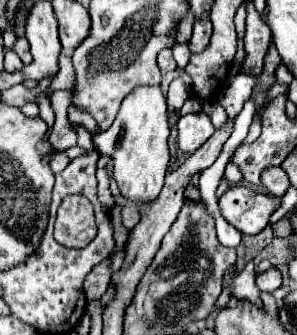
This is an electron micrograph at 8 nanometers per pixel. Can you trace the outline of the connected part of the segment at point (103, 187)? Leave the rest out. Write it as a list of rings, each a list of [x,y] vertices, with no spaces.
[[[98,170],[98,198],[110,210],[114,206],[114,196],[110,192],[110,180],[108,176],[102,176],[102,172],[104,170]]]

